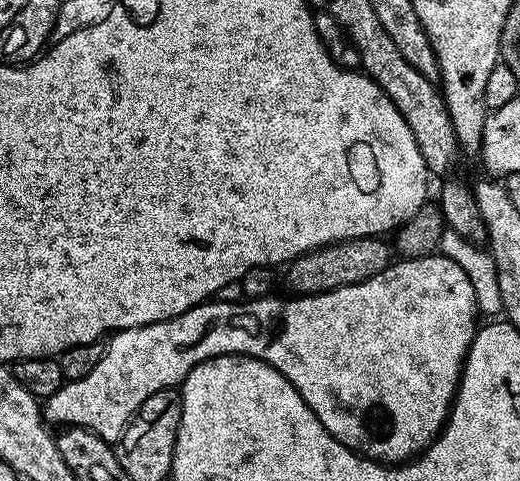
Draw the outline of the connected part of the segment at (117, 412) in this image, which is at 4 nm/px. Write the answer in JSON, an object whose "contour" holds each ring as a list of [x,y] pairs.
{"contour":[[[439,252],[426,256],[425,258],[406,258],[393,261],[387,270],[381,274],[375,274],[370,280],[350,284],[349,286],[339,286],[336,290],[327,290],[321,294],[302,294],[299,296],[288,296],[292,298],[274,298],[267,296],[254,298],[240,302],[216,302],[220,300],[204,300],[200,305],[174,316],[170,320],[162,320],[154,324],[146,324],[130,328],[129,330],[117,330],[111,335],[110,344],[104,347],[104,360],[98,364],[90,376],[82,376],[82,380],[73,382],[65,381],[54,396],[50,396],[42,406],[42,413],[49,423],[57,422],[57,427],[65,426],[85,426],[90,432],[103,434],[104,439],[113,444],[119,443],[124,435],[124,427],[131,422],[140,405],[154,392],[171,390],[179,387],[190,371],[211,358],[217,358],[223,354],[245,354],[247,358],[257,358],[266,364],[270,364],[306,400],[306,404],[318,416],[318,420],[341,444],[355,450],[357,454],[372,459],[374,462],[385,464],[403,464],[419,455],[432,445],[436,435],[444,428],[448,421],[448,412],[452,409],[452,403],[456,397],[456,387],[460,384],[460,372],[464,368],[464,360],[468,357],[468,349],[472,347],[472,338],[478,329],[478,309],[476,306],[474,285],[470,282],[470,277],[452,259]]]}

